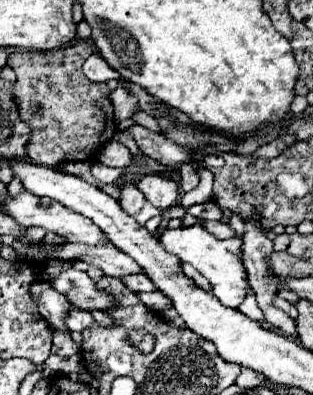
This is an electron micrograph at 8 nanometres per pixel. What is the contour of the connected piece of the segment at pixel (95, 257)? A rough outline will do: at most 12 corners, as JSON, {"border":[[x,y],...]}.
{"border":[[65,245],[57,259],[81,259],[105,275],[145,273],[115,245]]}

